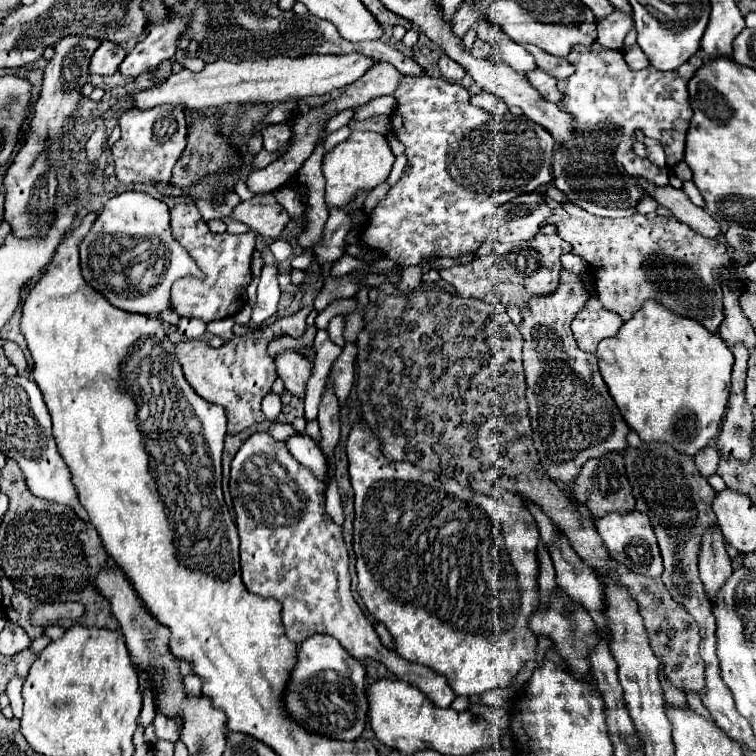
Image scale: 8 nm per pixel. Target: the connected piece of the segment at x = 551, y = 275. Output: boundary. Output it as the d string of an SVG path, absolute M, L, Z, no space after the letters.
M538 233L530 241L518 243L510 253L506 255L486 255L486 257L476 257L468 265L462 267L436 267L440 273L442 281L454 287L454 293L458 297L474 297L474 299L486 299L490 303L500 303L508 307L508 303L516 305L522 309L524 302L531 297L540 297L540 295L550 295L558 287L560 279L560 255L570 251L570 243L560 239L558 233Z

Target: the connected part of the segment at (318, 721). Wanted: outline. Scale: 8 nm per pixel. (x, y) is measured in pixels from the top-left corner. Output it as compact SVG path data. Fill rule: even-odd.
M316 635L298 647L298 663L284 693L284 707L312 733L342 741L358 739L368 723L366 667L354 659L334 637Z

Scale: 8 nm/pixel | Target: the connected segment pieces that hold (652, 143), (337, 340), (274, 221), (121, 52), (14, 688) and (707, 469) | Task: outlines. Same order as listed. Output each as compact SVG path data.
M644 137L644 147L646 147L646 151L648 151L648 159L650 159L654 165L658 165L658 167L664 167L664 165L666 165L666 163L664 163L664 147L662 147L662 143L658 143L656 139Z
M338 315L330 321L327 327L331 341L340 347L343 347L345 345L345 340L343 338L344 323L345 316Z
M272 193L258 195L250 201L242 201L234 209L232 219L246 223L252 231L256 231L268 239L276 239L290 221L286 209L276 203Z
M104 41L92 55L90 73L92 75L114 75L124 57L126 57L126 49L122 45Z
M12 677L12 681L8 683L6 695L10 697L10 707L14 711L14 719L22 717L22 679L20 677Z
M706 447L694 459L696 459L696 465L702 471L702 475L704 477L710 477L710 475L716 473L716 465L718 465L720 455L718 455L718 451L714 447Z

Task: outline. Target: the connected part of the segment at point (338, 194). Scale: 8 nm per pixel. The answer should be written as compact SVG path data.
M354 131L350 137L342 143L338 143L322 163L322 171L326 177L326 205L346 209L352 205L358 191L372 191L376 185L384 183L392 171L394 165L394 153L390 151L390 145L384 135L372 133L372 131Z

